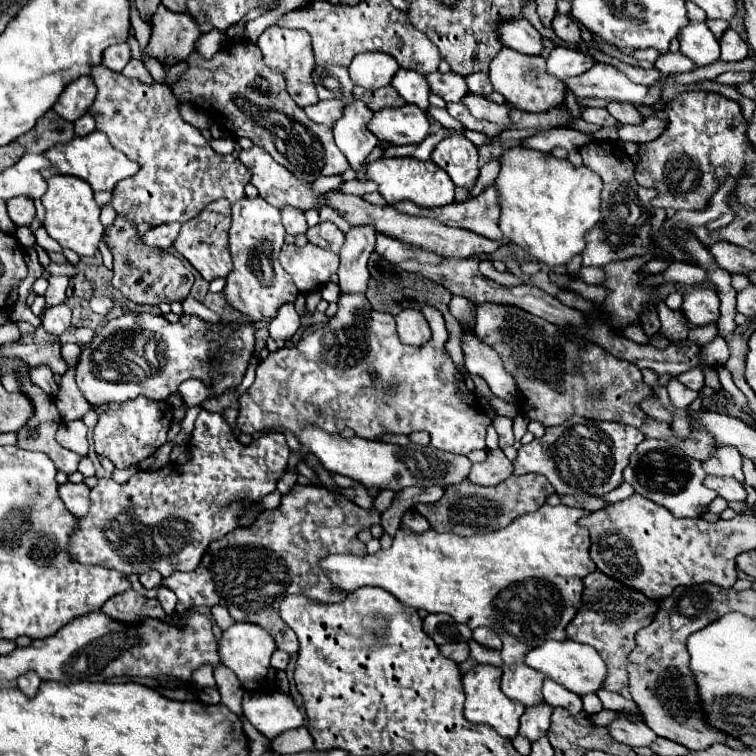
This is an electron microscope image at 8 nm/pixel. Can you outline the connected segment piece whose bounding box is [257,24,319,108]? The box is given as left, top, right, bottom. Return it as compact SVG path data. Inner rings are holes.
M271 26L267 28L261 36L257 46L263 52L263 60L271 70L277 70L283 74L285 82L287 82L287 92L289 96L295 100L297 106L305 108L311 104L317 104L317 92L315 92L315 84L311 80L311 72L315 68L315 60L313 60L313 50L311 50L311 36L305 30L283 30L279 26Z

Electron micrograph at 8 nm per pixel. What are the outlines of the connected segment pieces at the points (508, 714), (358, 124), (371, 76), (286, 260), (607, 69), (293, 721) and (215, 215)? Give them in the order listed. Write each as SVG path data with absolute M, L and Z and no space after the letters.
M477 664L475 668L471 668L463 676L463 688L465 688L465 694L467 694L465 718L469 722L489 724L489 726L493 726L505 738L515 738L515 734L519 730L519 718L525 712L525 706L521 702L515 702L515 700L507 698L501 692L499 684L501 684L501 668L489 666L489 664Z
M355 100L351 106L345 106L343 118L337 120L333 134L337 148L345 154L351 170L355 172L355 180L367 182L365 176L365 160L371 150L379 144L379 140L367 132L367 122L373 116L363 102Z
M365 52L357 54L349 64L349 78L357 86L377 90L387 86L397 70L399 64L391 56L385 56L383 52Z
M311 242L303 248L283 244L279 262L301 292L311 292L329 282L329 276L337 272L339 256Z
M601 62L579 76L563 80L563 84L577 98L611 98L617 102L641 104L647 94L645 86L633 84L621 70Z
M245 692L241 708L243 716L269 740L273 740L285 730L293 730L303 724L303 714L295 706L293 698L281 692L269 694Z
M221 198L209 204L203 212L199 212L195 218L185 222L181 226L179 236L173 242L173 248L191 262L191 266L207 280L225 278L231 268L231 256L227 248L227 230L229 230L229 200Z

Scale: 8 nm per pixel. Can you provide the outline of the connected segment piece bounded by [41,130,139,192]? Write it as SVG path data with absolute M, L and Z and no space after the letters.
M95 130L95 132L91 132L89 136L83 136L83 138L75 136L67 144L55 144L53 148L49 148L45 152L45 158L51 162L49 168L41 170L45 180L55 176L55 174L69 174L69 176L77 176L81 180L87 180L95 192L113 190L119 180L133 176L137 172L137 168L139 168L139 164L135 164L133 160L125 158L123 152L115 150L109 144L107 136L103 132L99 132L99 130Z

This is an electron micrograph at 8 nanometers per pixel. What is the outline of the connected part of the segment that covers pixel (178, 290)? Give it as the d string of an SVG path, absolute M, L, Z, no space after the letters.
M117 216L113 228L105 230L105 240L115 258L113 286L123 296L127 296L137 304L161 304L161 302L171 304L175 300L183 302L189 296L189 290L193 286L193 274L183 266L179 258L171 254L159 254L163 250L145 248L145 244L141 244L139 240L135 224L129 224L129 220Z

